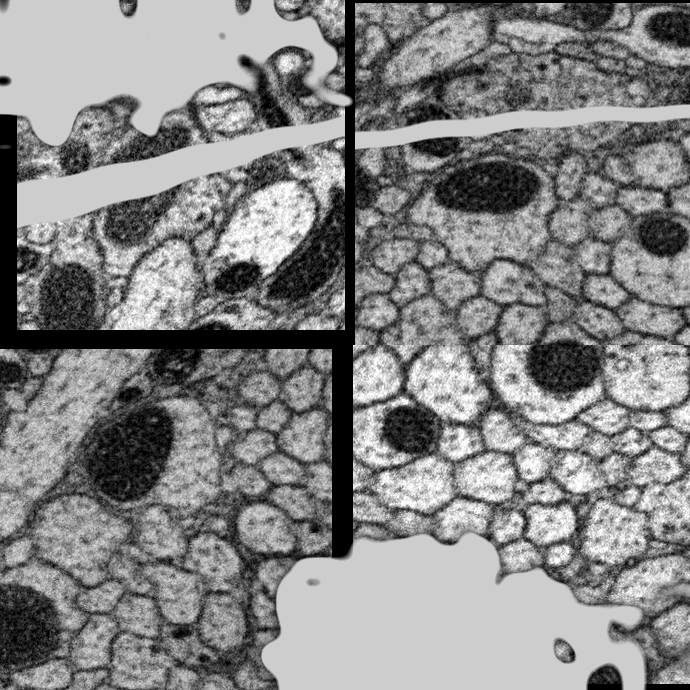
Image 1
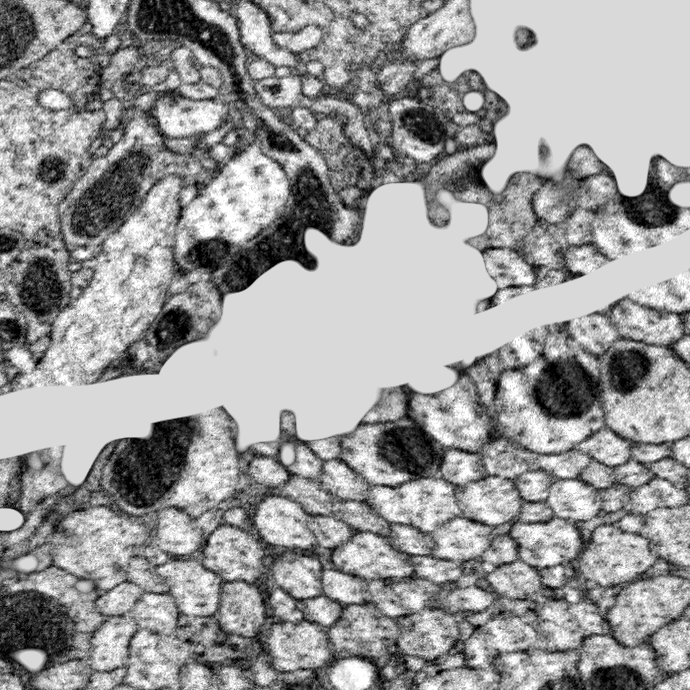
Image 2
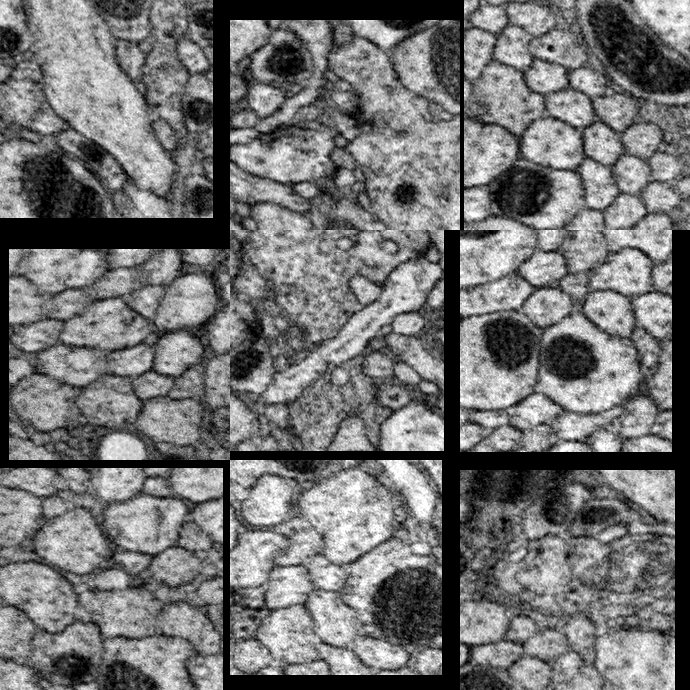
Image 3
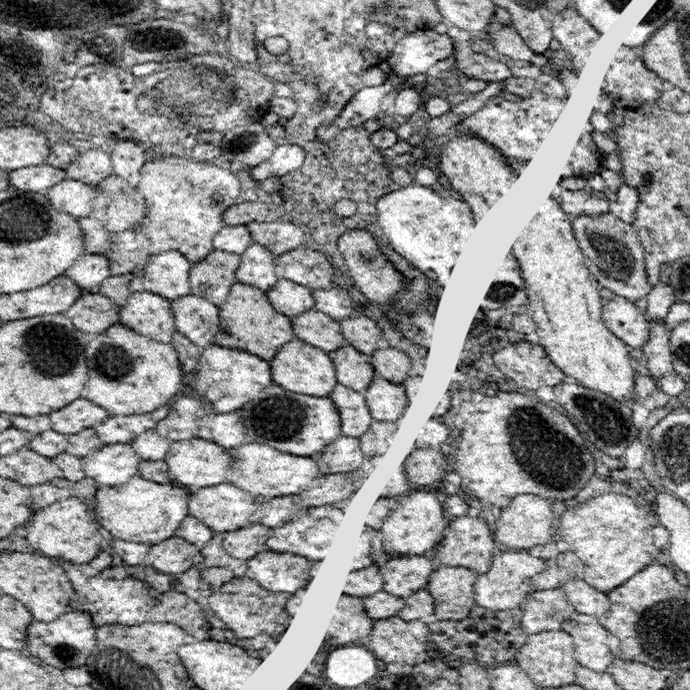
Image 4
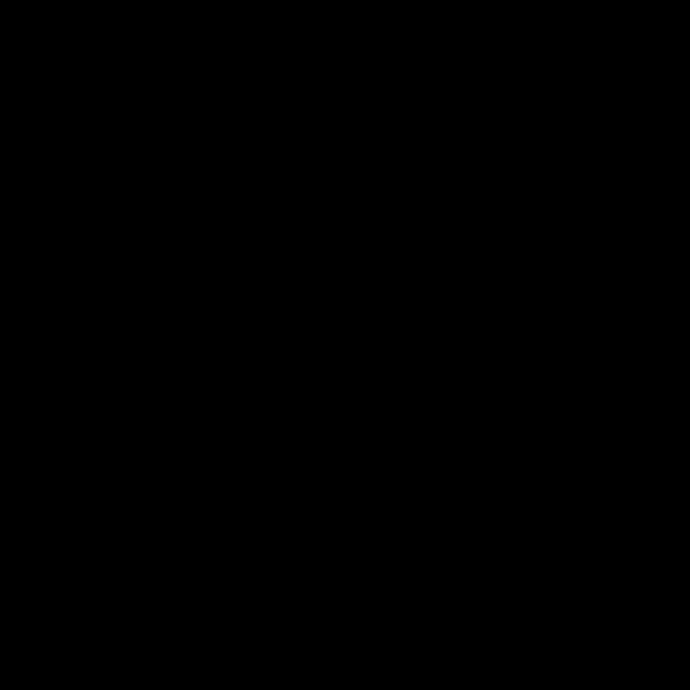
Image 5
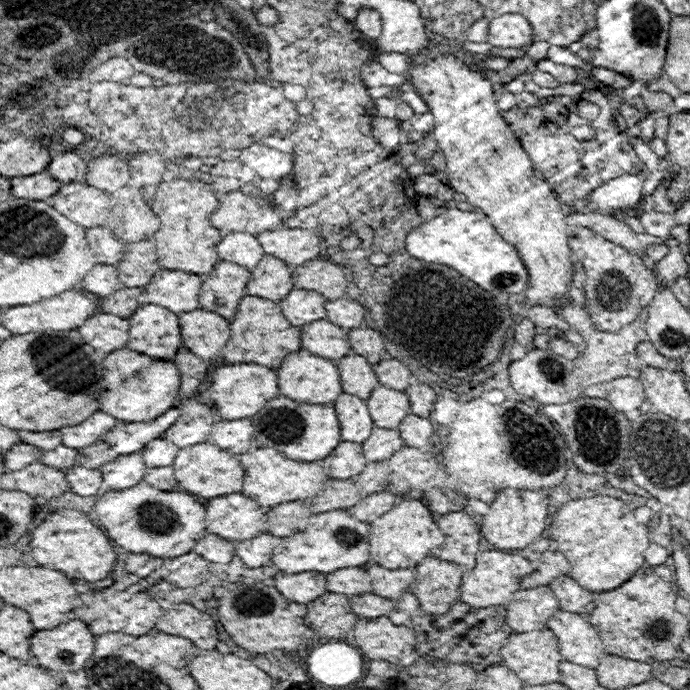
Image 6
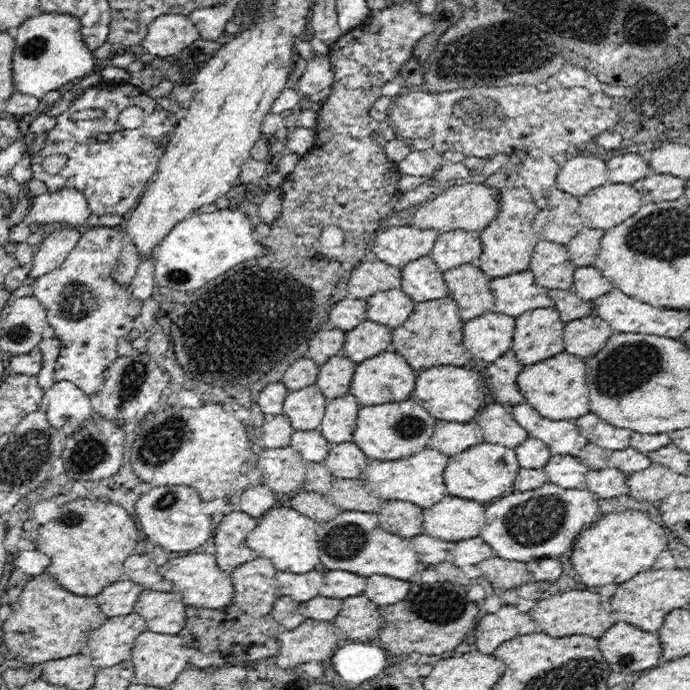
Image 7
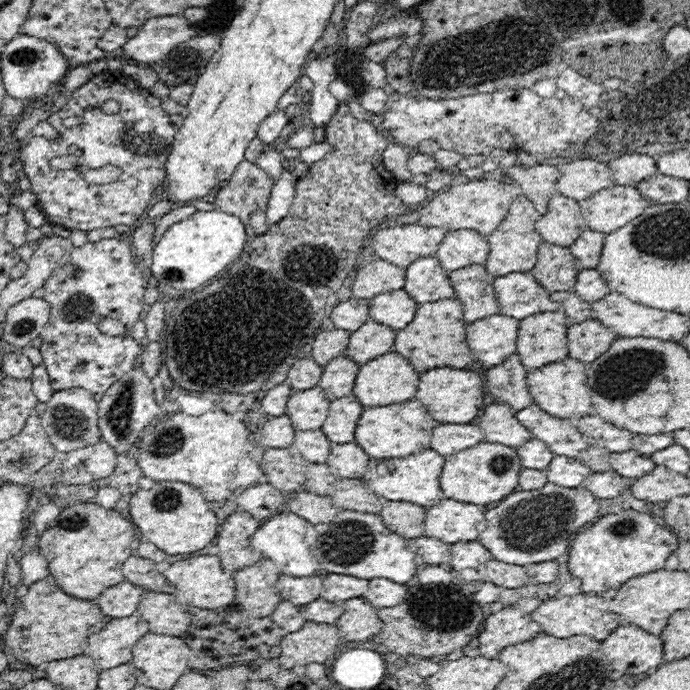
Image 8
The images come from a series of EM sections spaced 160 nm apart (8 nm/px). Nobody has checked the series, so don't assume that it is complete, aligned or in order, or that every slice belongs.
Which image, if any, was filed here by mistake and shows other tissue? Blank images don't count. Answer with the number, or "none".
none

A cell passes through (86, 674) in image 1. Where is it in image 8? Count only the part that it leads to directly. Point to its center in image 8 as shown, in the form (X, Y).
(114, 685)

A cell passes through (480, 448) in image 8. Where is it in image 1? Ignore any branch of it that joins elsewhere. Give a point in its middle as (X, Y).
(491, 478)

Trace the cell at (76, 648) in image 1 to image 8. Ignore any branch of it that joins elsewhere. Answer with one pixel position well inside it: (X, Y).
(114, 646)

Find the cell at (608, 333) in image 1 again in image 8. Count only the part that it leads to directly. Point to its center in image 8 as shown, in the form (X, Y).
(587, 341)

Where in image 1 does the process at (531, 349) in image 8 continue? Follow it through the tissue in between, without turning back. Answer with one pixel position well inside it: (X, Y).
(520, 325)

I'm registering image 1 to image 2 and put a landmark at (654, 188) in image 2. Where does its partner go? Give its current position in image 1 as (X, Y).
(670, 222)

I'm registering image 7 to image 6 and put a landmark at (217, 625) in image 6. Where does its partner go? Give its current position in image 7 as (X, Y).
(472, 625)

